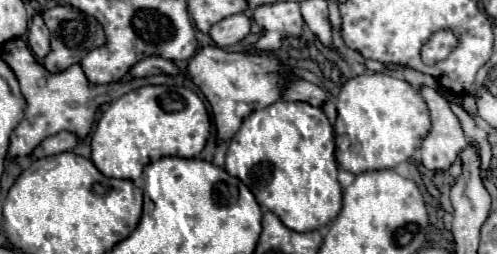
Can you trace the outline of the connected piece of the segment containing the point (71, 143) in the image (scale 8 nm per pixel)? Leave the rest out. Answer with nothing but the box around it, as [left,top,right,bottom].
[33,131,79,157]

